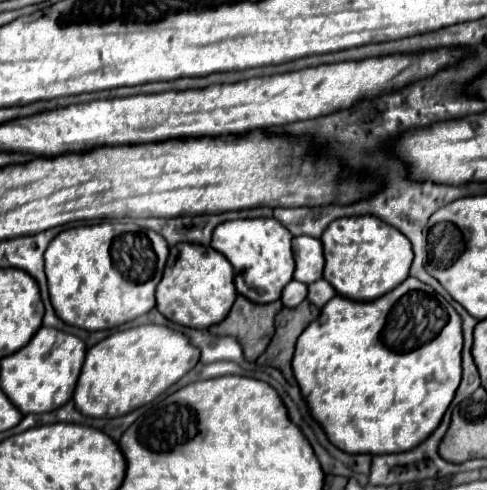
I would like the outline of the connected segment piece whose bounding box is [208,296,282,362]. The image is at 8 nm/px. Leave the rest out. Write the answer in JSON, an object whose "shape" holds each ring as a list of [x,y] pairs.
{"shape":[[[238,296],[228,316],[208,330],[216,336],[236,336],[244,348],[246,360],[256,362],[274,336],[274,316],[280,308],[280,300],[270,304],[254,304],[248,298]]]}

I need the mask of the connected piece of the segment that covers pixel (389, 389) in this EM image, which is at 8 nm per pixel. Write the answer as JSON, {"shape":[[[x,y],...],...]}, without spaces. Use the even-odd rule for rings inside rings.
{"shape":[[[410,276],[392,292],[372,302],[354,302],[344,296],[334,296],[321,309],[318,320],[300,334],[292,368],[314,418],[324,426],[334,446],[348,454],[394,454],[412,450],[438,428],[462,378],[460,352],[460,316],[454,310],[446,314],[432,286]]]}

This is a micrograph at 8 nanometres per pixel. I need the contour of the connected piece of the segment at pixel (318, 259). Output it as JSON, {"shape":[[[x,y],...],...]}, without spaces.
{"shape":[[[296,236],[294,238],[294,258],[296,258],[296,272],[294,272],[296,280],[304,284],[312,284],[322,278],[324,250],[318,238]]]}

